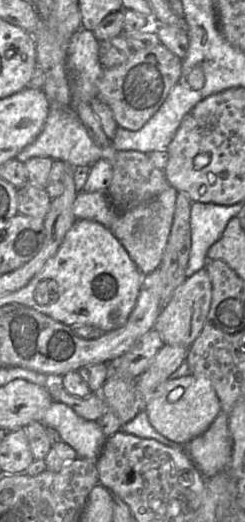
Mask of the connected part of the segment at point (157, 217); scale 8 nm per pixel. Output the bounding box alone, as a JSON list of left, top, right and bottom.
[73,184,177,275]

